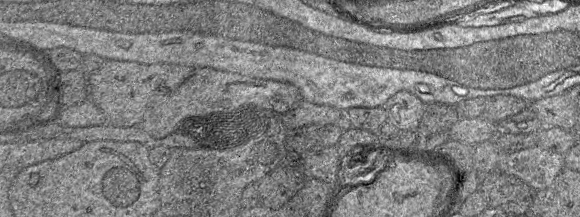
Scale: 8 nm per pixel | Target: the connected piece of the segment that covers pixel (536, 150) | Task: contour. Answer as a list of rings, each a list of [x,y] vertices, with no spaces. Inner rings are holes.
[[[534,146],[503,154],[495,171],[515,176],[534,191],[541,191],[551,188],[564,168],[564,155]]]

